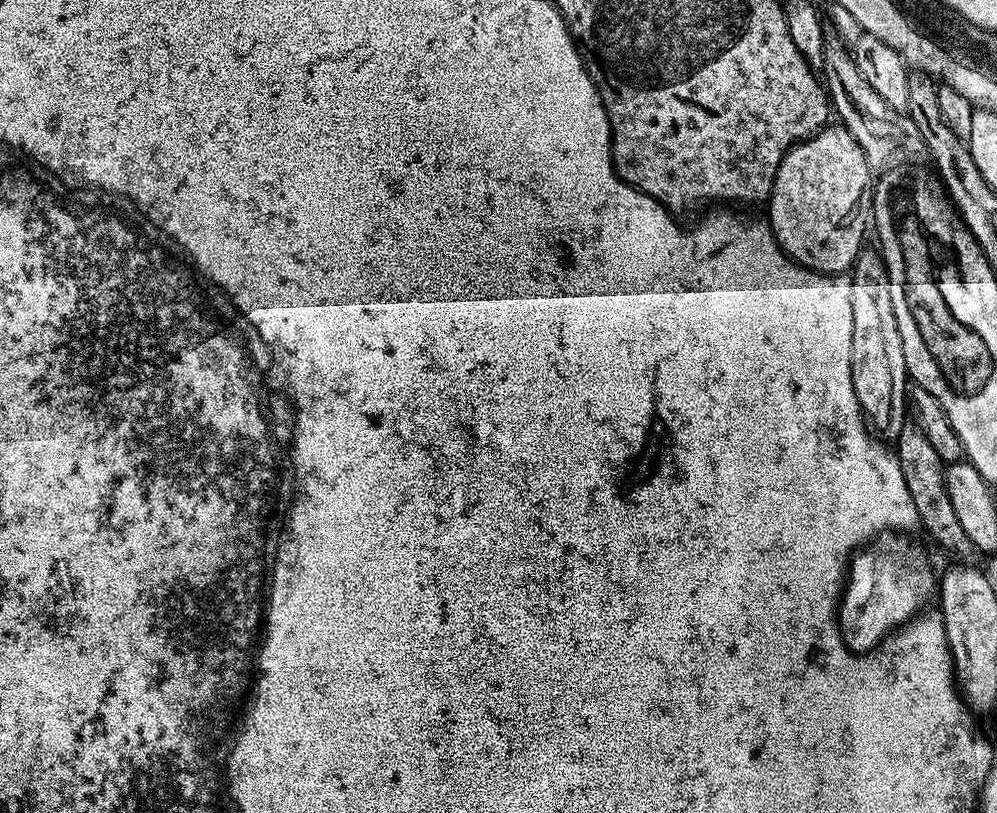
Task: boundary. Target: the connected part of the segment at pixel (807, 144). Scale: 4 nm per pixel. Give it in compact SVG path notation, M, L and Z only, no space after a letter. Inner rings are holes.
M830 124L800 141L783 156L766 204L769 228L793 263L821 275L847 273L863 247L864 232L871 221L874 174L857 140L842 124Z

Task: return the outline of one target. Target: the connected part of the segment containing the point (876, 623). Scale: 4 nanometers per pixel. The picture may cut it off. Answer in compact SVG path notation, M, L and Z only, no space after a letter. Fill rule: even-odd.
M885 535L885 540L877 548L868 546L857 551L848 565L846 583L838 601L838 623L845 644L857 654L872 651L885 636L908 623L921 610L927 609L924 607L927 606L928 599L931 596L933 599L934 596L934 572L932 576L927 562L924 561L923 550L915 548L908 540L895 540L892 536L895 535Z

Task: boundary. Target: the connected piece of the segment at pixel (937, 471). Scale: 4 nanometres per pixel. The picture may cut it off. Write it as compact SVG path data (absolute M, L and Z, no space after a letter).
M915 422L904 423L900 436L894 442L894 451L902 466L902 478L906 478L906 490L910 490L910 498L914 502L919 527L928 531L929 538L938 547L948 552L971 553L972 544L966 538L966 530L962 530L962 522L958 522L958 514L954 514L954 502L944 481L946 463L938 456L919 425Z

